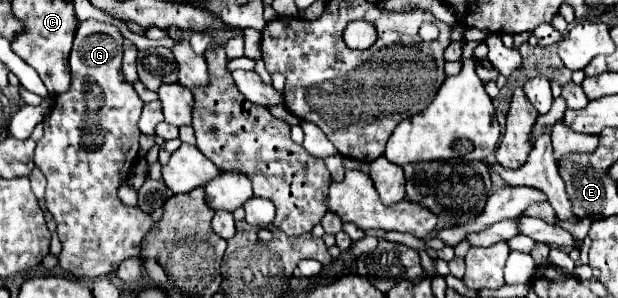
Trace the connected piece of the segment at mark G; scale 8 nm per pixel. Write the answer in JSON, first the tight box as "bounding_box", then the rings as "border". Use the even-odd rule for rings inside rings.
{"bounding_box":[33,20,153,278],"border":[[[85,20],[77,28],[73,50],[69,56],[71,66],[71,86],[67,92],[55,98],[53,110],[45,120],[45,134],[37,142],[33,162],[47,178],[45,206],[57,222],[57,234],[63,244],[59,254],[59,266],[75,276],[99,278],[115,272],[121,262],[129,258],[139,258],[141,240],[153,228],[153,218],[143,210],[133,210],[125,206],[117,190],[128,178],[132,162],[139,151],[141,132],[137,128],[143,100],[137,96],[133,86],[123,78],[121,72],[123,58],[123,34],[113,24],[103,24],[97,20]]]}

